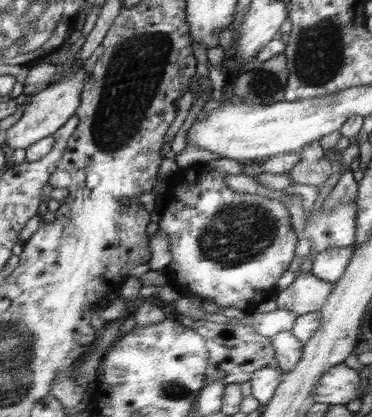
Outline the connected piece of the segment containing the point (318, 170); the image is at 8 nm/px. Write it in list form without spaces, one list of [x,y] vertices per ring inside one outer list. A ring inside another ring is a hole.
[[[318,139],[299,151],[300,162],[296,162],[296,165],[287,173],[292,182],[318,187],[332,174],[332,162],[327,160],[320,142],[321,139]]]

